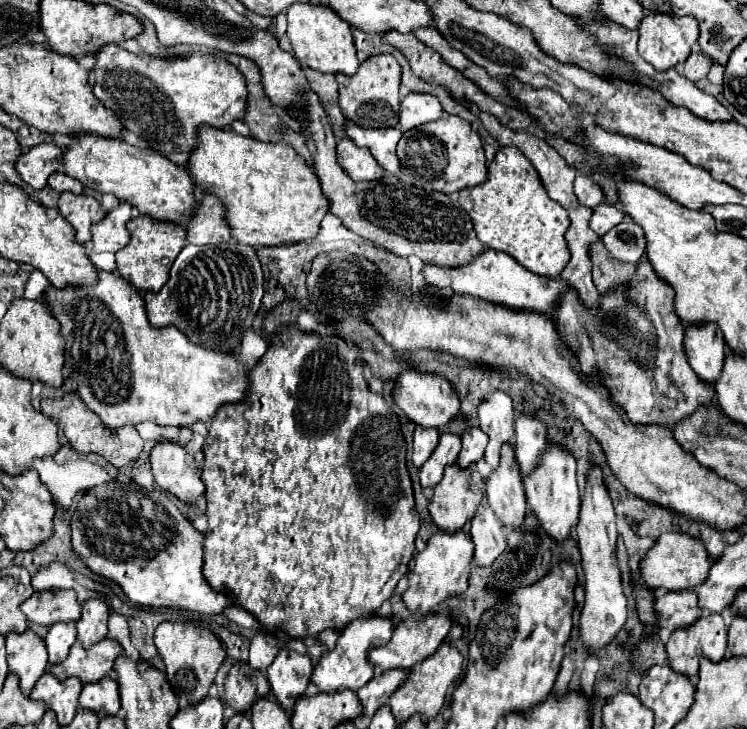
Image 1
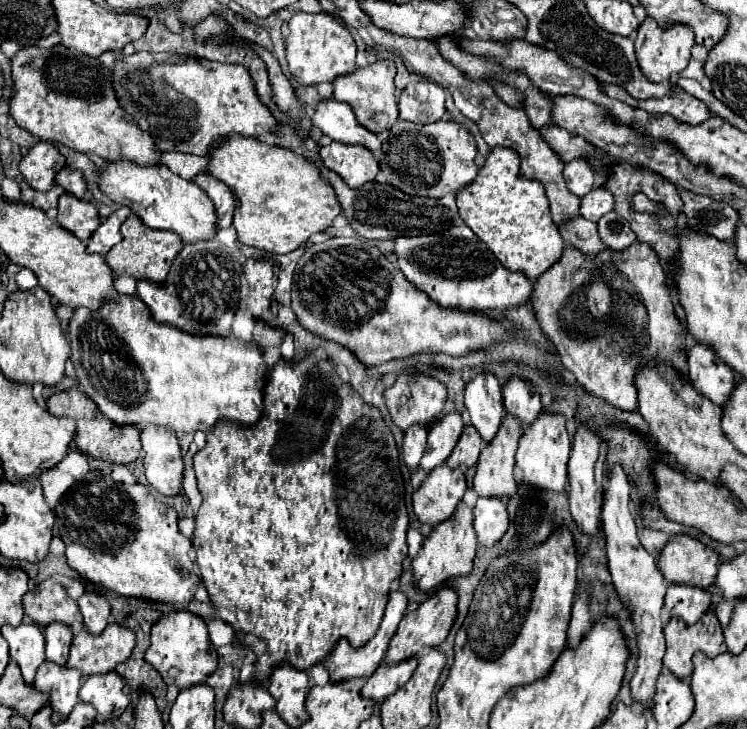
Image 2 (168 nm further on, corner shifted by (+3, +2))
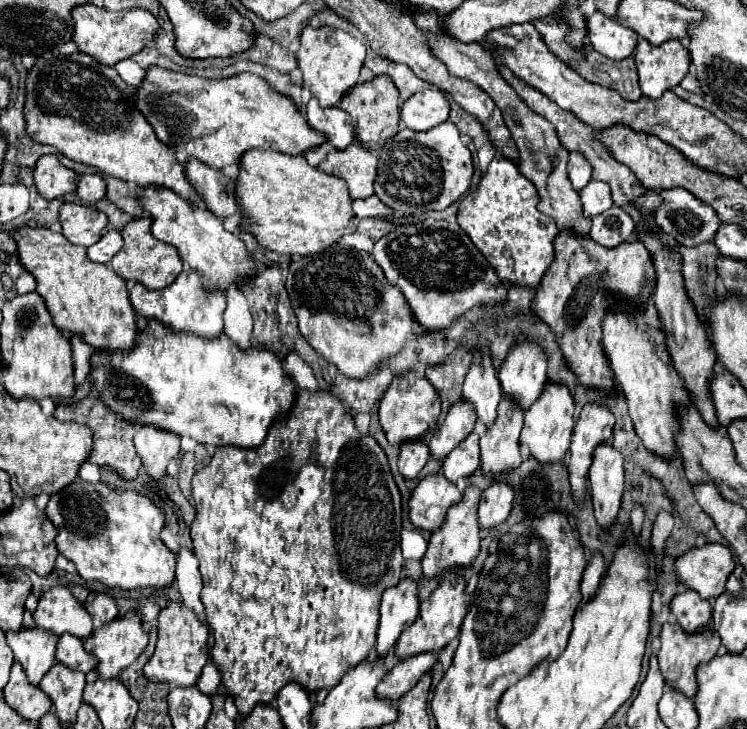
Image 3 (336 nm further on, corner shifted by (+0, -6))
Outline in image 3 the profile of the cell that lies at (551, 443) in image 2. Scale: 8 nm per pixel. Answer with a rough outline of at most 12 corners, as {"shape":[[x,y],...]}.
{"shape":[[547,381],[525,411],[521,445],[541,463],[571,445],[575,403]]}

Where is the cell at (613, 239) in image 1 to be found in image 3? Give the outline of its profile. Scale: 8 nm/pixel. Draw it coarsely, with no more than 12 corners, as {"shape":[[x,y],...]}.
{"shape":[[617,205],[591,217],[589,237],[603,247],[629,241],[633,219]]}

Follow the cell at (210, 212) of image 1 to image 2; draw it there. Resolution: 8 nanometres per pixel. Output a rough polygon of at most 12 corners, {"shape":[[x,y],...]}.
{"shape":[[208,173],[192,179],[216,207],[216,229],[232,225],[234,197]]}

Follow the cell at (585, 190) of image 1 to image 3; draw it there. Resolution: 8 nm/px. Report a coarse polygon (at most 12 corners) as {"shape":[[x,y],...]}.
{"shape":[[569,153],[567,171],[575,191],[591,181],[591,165]]}

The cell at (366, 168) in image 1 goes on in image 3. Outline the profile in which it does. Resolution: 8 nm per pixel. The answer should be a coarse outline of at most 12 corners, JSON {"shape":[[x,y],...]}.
{"shape":[[361,145],[329,151],[323,173],[353,199],[373,195],[377,159]]}

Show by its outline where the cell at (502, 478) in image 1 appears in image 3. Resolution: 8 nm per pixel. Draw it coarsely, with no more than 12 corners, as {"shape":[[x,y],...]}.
{"shape":[[507,397],[479,441],[483,473],[519,467],[523,409]]}

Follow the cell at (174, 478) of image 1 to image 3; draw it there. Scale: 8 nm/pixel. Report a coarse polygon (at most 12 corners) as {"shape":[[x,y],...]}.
{"shape":[[141,425],[135,449],[145,473],[161,479],[179,457],[179,437]]}

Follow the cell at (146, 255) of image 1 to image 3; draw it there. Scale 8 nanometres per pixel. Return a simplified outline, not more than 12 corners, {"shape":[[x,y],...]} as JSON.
{"shape":[[151,217],[121,231],[111,267],[125,281],[165,289],[181,273],[175,247]]}

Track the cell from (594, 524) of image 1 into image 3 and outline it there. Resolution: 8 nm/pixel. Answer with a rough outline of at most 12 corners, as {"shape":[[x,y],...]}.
{"shape":[[587,403],[571,437],[569,481],[581,507],[593,449],[611,439],[613,413]]}

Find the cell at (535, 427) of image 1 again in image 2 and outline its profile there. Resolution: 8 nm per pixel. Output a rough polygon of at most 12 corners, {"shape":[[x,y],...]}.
{"shape":[[524,379],[504,387],[506,413],[526,425],[542,413],[540,393]]}

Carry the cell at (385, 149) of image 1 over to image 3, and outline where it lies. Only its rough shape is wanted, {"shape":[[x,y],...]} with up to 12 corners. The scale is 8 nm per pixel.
{"shape":[[311,97],[307,123],[333,147],[355,139],[351,117],[337,107],[321,109]]}

